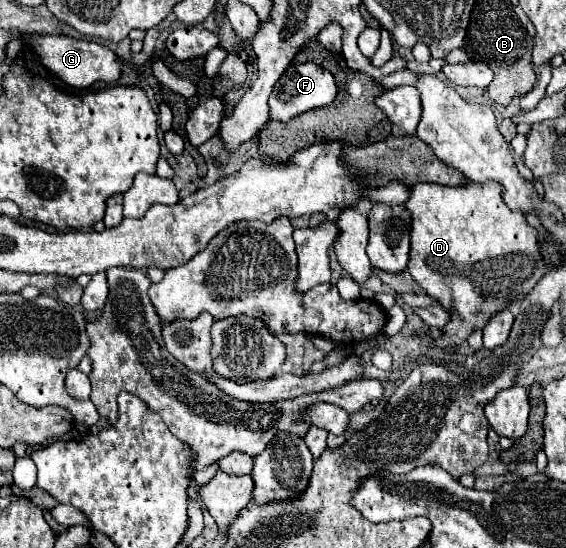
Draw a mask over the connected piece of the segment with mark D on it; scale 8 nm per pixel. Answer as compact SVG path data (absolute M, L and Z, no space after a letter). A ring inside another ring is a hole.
M415 183L411 189L409 189L409 199L405 201L405 209L411 211L411 251L409 251L409 267L407 271L411 273L411 277L435 299L439 299L439 303L443 303L443 307L453 315L451 317L451 323L447 323L441 331L445 333L443 339L437 339L437 345L439 347L445 347L447 351L457 351L459 345L463 341L467 341L467 337L471 335L473 329L481 329L485 327L485 323L489 321L489 317L493 317L497 311L501 311L507 303L515 301L519 295L523 293L529 293L535 283L543 277L545 273L545 263L541 259L541 253L539 253L539 245L537 245L537 231L531 229L525 221L525 215L519 213L519 211L511 211L503 199L501 199L501 189L499 185L475 185L475 183L469 183L467 187L445 187L445 185L437 185L437 183ZM435 269L455 269L453 273L441 273L441 271L435 271Z

